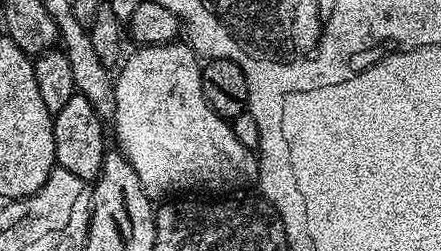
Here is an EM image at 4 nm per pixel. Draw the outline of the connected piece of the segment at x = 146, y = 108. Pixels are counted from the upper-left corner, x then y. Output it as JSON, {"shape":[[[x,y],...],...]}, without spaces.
{"shape":[[[181,40],[162,46],[141,46],[128,58],[129,55],[120,67],[121,75],[118,73],[113,83],[115,108],[111,125],[121,145],[118,146],[120,153],[135,170],[135,176],[139,176],[150,199],[164,199],[168,190],[206,190],[209,196],[248,191],[245,189],[257,182],[258,155],[243,148],[235,137],[232,125],[220,118],[211,104],[207,104],[201,83],[202,63],[192,46]]]}

